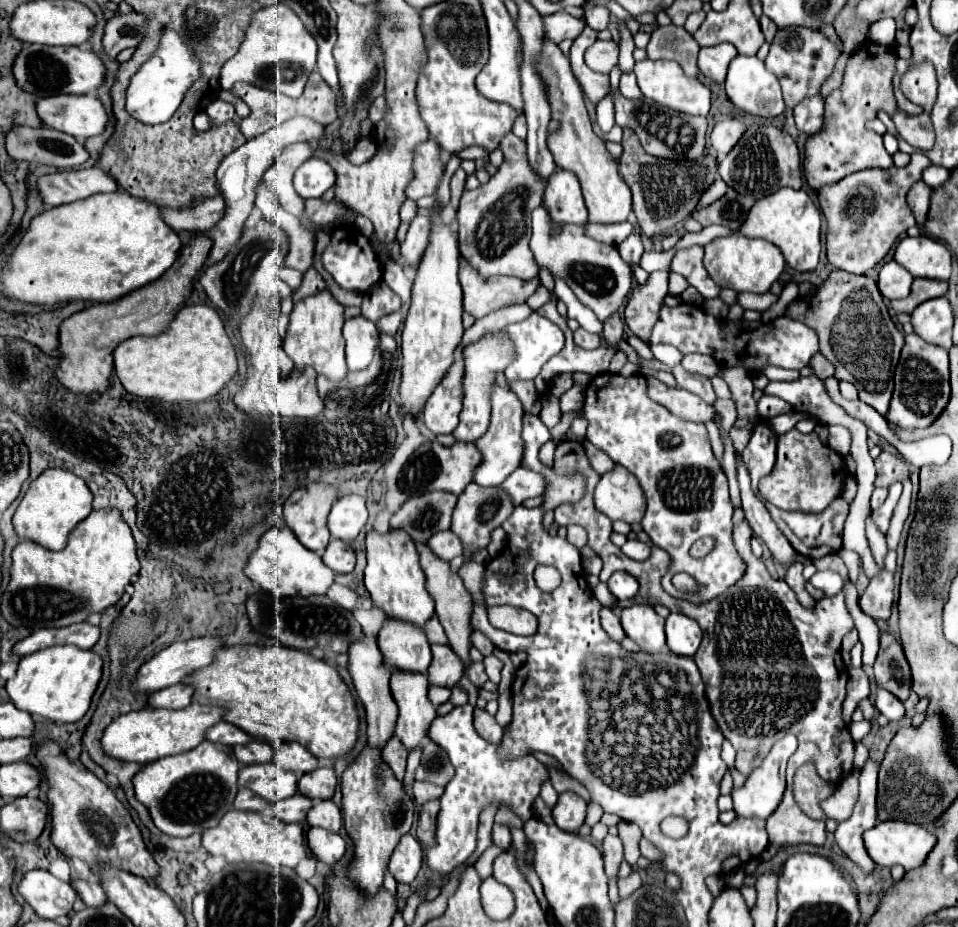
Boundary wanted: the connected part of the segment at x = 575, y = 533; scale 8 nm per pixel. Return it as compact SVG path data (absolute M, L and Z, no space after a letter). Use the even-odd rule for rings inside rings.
M566 526L568 528L568 540L582 548L586 544L586 530L582 526Z

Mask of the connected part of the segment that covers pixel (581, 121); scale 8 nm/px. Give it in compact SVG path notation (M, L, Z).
M544 42L544 52L540 60L540 74L548 84L550 104L552 104L552 118L560 120L560 130L548 136L548 148L554 156L554 162L562 170L570 170L580 178L586 208L588 208L588 222L596 224L618 224L626 222L632 214L632 192L628 184L618 174L618 162L612 154L604 148L604 142L592 132L590 118L582 100L582 90L570 70L570 60L560 52L560 48L552 42Z

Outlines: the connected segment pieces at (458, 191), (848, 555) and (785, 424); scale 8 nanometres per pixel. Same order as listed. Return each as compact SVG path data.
M458 168L452 176L452 182L450 182L450 192L452 192L452 198L450 198L450 206L452 208L458 208L458 200L464 192L464 184L466 184L466 172L462 168Z
M840 548L836 554L844 560L848 572L850 572L850 580L856 582L856 580L858 580L858 574L860 574L860 570L862 570L862 566L860 566L860 556L858 556L854 550L844 550L844 548Z
M788 412L788 414L782 414L782 416L776 416L776 418L770 418L768 424L776 430L776 434L784 434L788 432L790 428L794 428L794 422L802 420L802 418L812 418L810 414L802 414L802 412Z

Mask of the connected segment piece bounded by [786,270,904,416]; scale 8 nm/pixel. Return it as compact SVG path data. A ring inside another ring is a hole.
M836 270L816 294L792 302L786 316L812 326L820 336L820 352L836 368L834 376L838 380L852 382L862 402L876 408L882 416L888 414L888 402L892 400L894 390L890 368L894 368L896 354L902 350L904 334L892 322L882 294L872 278Z

